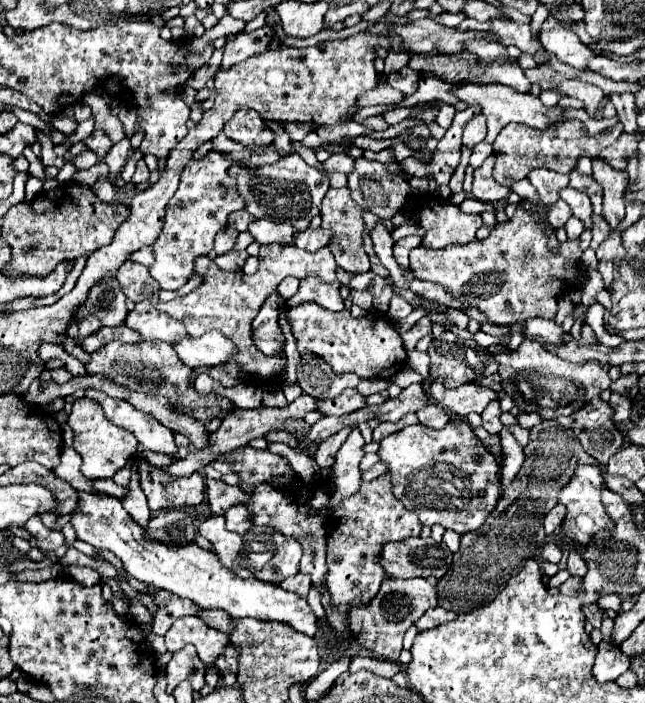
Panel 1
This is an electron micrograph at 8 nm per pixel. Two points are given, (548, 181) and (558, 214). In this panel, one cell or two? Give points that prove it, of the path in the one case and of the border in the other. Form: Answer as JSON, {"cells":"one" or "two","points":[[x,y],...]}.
{"cells":"two","points":[[548,209],[549,207],[551,207],[553,203],[556,203],[560,198]]}

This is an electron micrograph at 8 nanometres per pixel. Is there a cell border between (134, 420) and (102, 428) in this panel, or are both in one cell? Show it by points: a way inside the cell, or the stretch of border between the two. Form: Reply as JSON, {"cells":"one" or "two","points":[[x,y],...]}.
{"cells":"two","points":[[86,396],[99,403],[103,408],[104,414],[106,414],[106,418],[111,423],[130,431],[137,438],[141,449]]}

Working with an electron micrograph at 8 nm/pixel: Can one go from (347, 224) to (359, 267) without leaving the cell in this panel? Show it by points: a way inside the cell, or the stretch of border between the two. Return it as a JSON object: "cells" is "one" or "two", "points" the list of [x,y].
{"cells":"one","points":[[353,246]]}

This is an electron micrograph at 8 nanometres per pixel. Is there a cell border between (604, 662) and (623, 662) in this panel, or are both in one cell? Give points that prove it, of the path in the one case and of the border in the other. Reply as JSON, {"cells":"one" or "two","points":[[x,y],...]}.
{"cells":"one","points":[[611,672]]}

